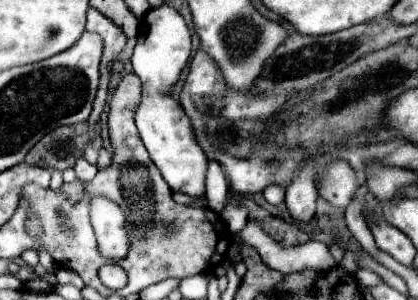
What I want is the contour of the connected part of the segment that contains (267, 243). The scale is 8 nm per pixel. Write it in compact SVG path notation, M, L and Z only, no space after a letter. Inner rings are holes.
M249 220L245 228L237 232L237 240L249 248L259 250L261 260L273 270L283 272L283 274L299 272L305 268L327 270L327 268L337 266L335 258L331 256L329 248L323 242L311 240L295 248L283 248L279 242L273 240L273 236L263 232L263 228L259 228L259 224L255 224L253 220Z

